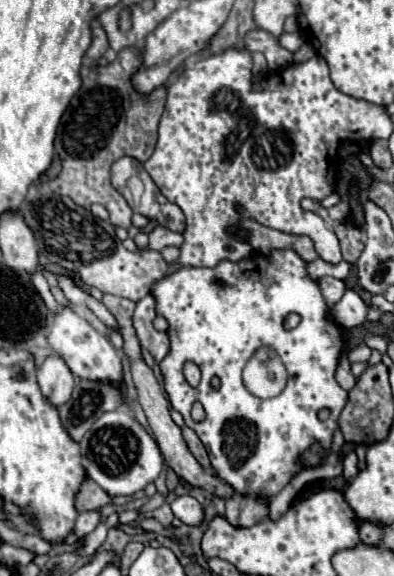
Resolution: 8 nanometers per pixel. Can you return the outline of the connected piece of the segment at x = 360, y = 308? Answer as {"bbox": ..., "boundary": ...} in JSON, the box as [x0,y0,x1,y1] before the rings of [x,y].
{"bbox":[335,289,367,327],"boundary":[[[351,289],[345,291],[343,299],[335,305],[335,321],[341,325],[341,327],[357,327],[361,325],[367,315],[365,315],[365,301]]]}

